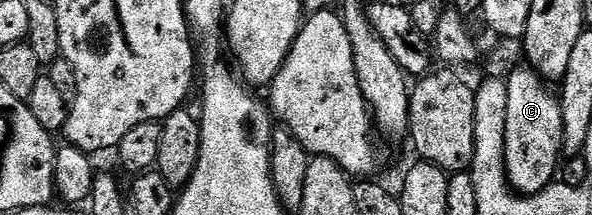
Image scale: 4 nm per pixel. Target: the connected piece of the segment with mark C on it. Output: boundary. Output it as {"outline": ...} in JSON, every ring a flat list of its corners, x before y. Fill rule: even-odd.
{"outline":[[532,68,514,69,505,74,504,80,508,87,508,115,504,119,506,180,519,195,539,193,555,180,564,157,562,103,559,94,550,90,551,82]]}

